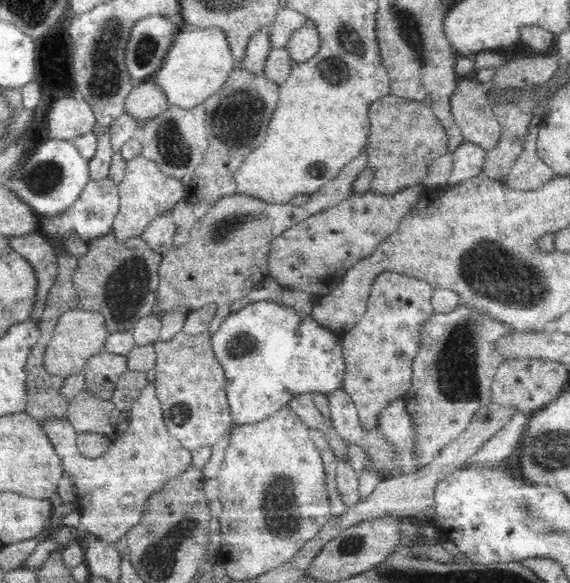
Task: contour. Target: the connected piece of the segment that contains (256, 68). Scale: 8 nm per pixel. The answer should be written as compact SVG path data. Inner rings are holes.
M266 26L252 35L248 42L244 59L235 63L237 69L248 70L254 74L263 73L272 49L270 31L271 28Z

